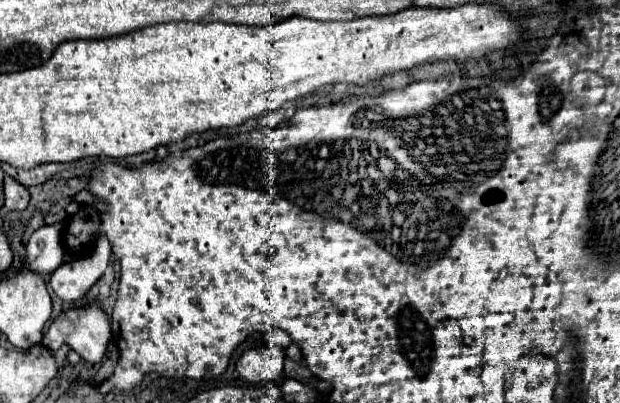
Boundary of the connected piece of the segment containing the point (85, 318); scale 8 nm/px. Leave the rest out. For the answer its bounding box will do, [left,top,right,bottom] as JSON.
[43,302,111,364]

